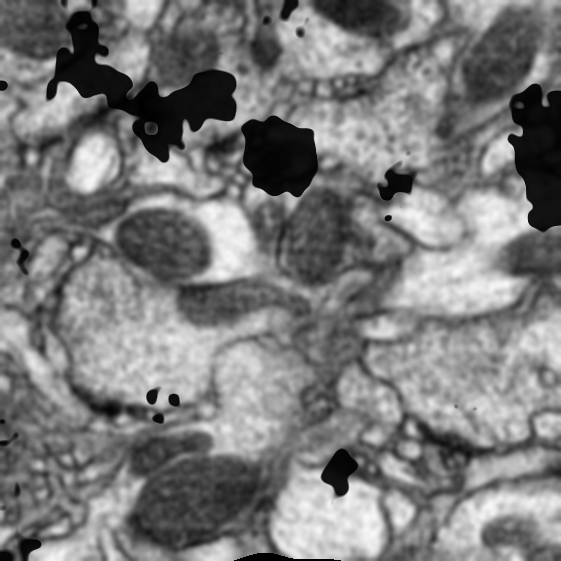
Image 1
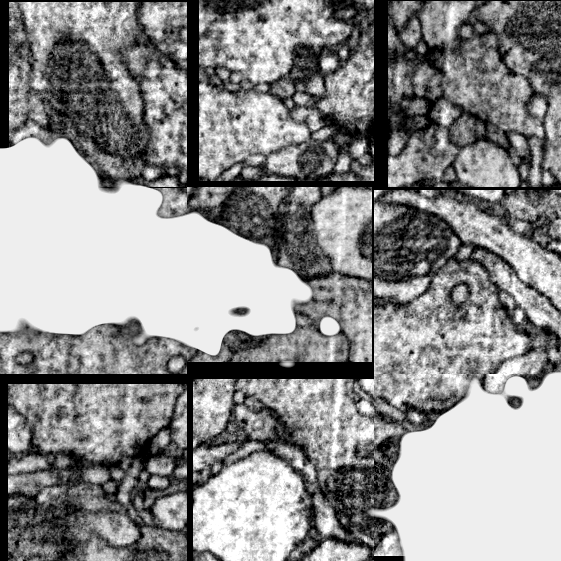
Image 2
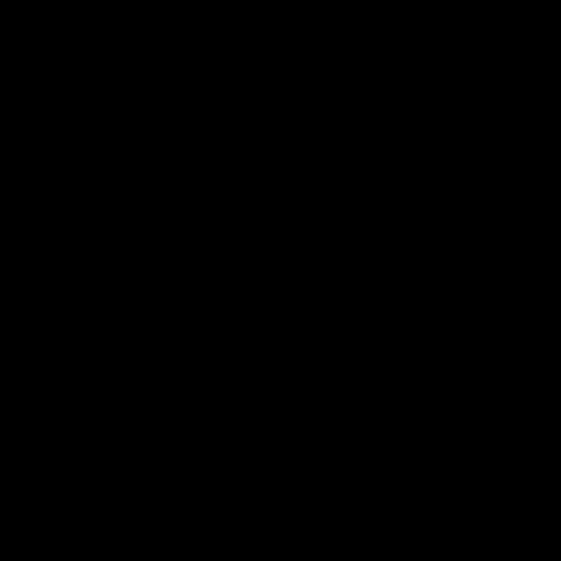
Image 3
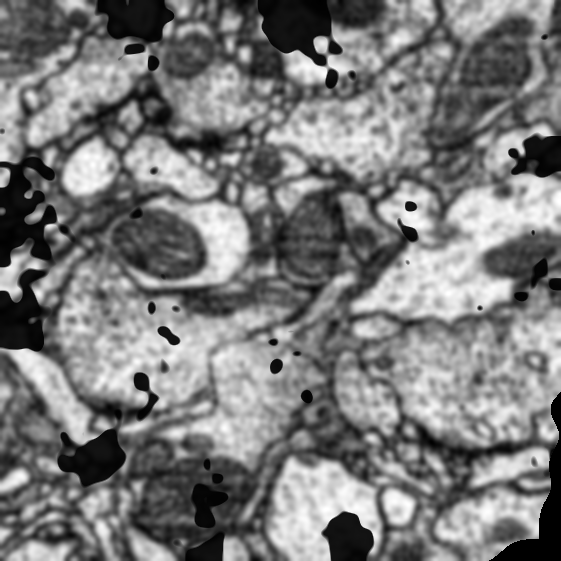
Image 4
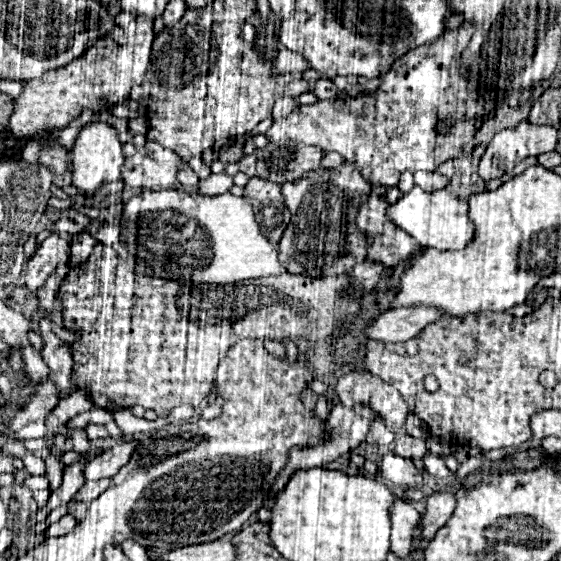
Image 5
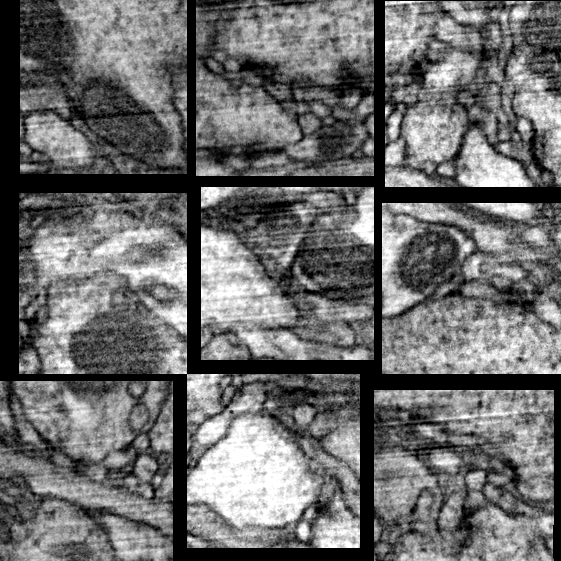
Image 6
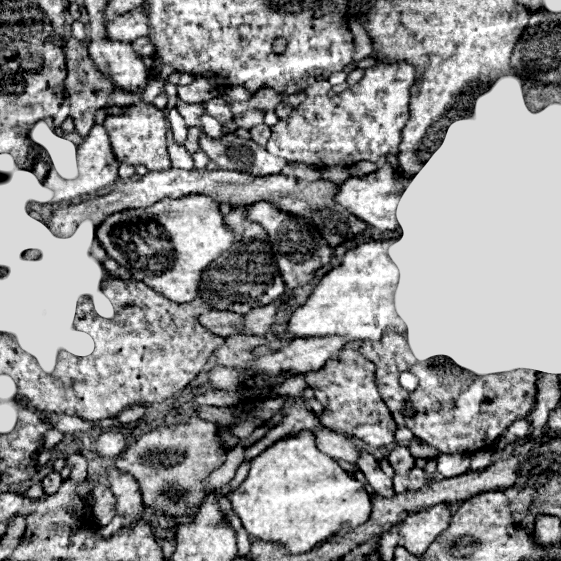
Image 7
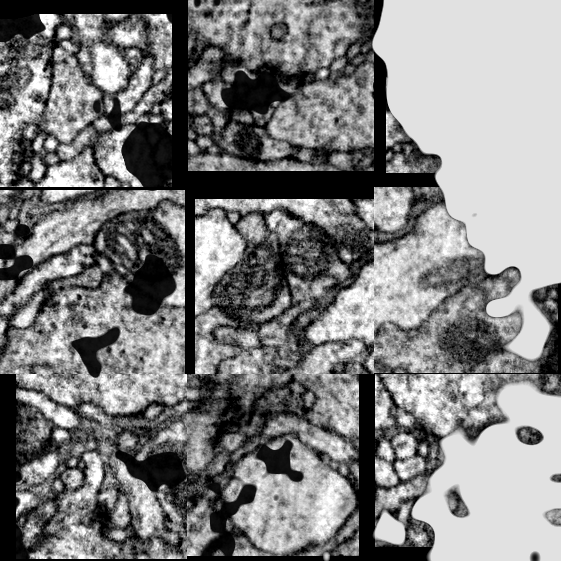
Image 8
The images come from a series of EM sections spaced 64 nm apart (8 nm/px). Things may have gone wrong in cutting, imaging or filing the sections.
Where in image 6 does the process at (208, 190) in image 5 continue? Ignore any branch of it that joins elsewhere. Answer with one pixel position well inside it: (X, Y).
(433, 126)

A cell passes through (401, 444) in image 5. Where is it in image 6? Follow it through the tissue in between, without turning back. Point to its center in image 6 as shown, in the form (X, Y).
(146, 468)

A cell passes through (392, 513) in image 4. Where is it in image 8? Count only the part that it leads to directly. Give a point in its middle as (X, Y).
(383, 474)

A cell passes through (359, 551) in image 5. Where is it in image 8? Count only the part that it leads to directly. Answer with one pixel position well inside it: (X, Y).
(283, 497)

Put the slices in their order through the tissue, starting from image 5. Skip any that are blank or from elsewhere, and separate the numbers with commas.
5, 1, 4, 2, 8, 7, 6

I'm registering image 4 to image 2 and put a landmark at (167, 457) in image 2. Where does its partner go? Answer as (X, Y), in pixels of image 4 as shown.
(401, 448)

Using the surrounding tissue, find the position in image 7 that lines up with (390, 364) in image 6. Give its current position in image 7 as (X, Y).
(178, 348)

